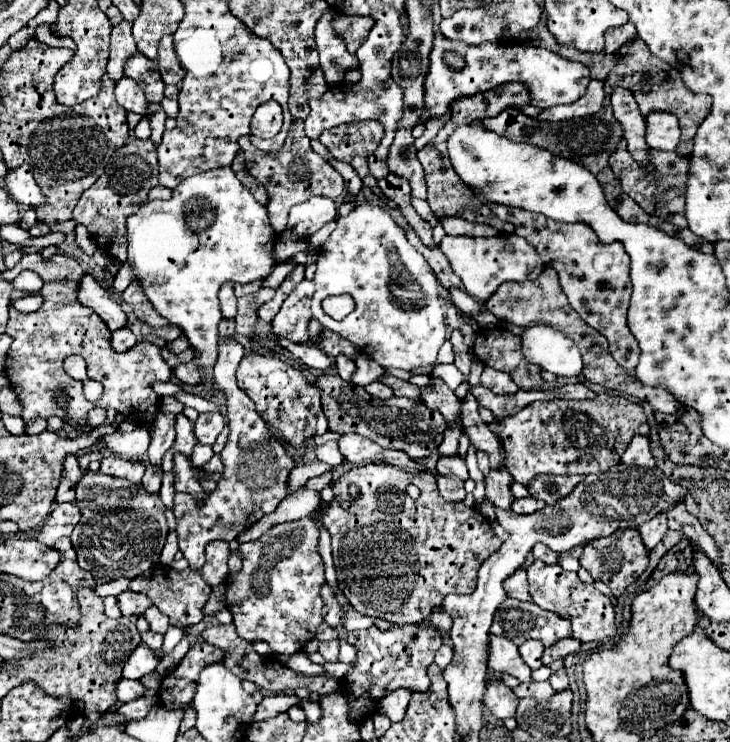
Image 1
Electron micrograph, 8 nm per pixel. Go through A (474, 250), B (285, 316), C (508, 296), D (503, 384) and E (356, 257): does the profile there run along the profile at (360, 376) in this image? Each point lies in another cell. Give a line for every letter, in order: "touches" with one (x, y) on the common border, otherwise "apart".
A: apart
B: apart
C: apart
D: apart
E: touches (374, 360)

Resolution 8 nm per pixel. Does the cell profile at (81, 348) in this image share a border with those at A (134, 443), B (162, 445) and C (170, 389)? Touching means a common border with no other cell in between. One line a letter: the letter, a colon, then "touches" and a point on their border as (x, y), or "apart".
A: touches (146, 427)
B: touches (154, 421)
C: touches (155, 389)

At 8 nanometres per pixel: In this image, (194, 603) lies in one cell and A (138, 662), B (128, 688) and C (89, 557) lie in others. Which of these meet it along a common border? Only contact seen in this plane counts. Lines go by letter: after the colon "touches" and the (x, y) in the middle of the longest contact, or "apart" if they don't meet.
A: apart
B: apart
C: touches (145, 571)

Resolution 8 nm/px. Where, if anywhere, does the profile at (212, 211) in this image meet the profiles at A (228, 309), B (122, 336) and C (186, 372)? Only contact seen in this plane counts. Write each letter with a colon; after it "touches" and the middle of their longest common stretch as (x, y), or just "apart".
A: touches (218, 296)
B: apart
C: touches (197, 365)

